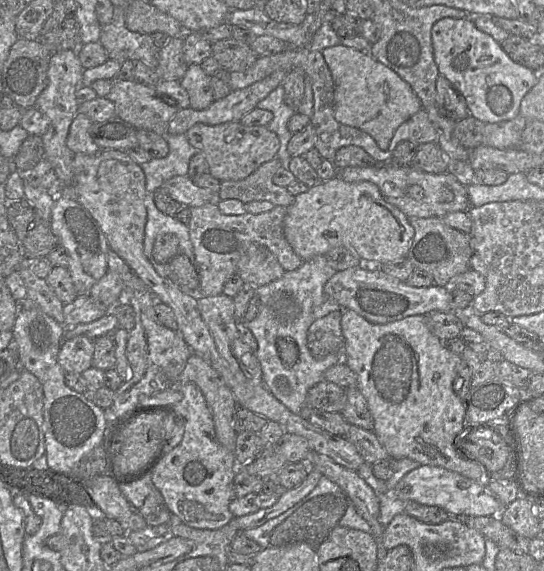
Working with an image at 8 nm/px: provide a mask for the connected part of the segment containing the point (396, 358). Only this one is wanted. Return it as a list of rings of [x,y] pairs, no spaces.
[[[342,309],[341,315],[341,329],[345,338],[345,344],[342,351],[342,360],[357,374],[357,387],[366,399],[369,411],[374,421],[373,432],[386,449],[389,457],[396,460],[401,458],[409,458],[418,462],[420,465],[438,466],[453,472],[457,472],[471,480],[484,481],[486,475],[477,465],[476,461],[478,460],[469,459],[469,454],[471,454],[470,451],[467,448],[462,447],[459,442],[460,437],[464,434],[465,428],[465,402],[454,392],[453,382],[459,368],[460,355],[454,354],[448,350],[445,347],[444,342],[442,342],[429,330],[426,324],[425,315],[408,316],[401,320],[386,324],[370,323],[353,310]]]

